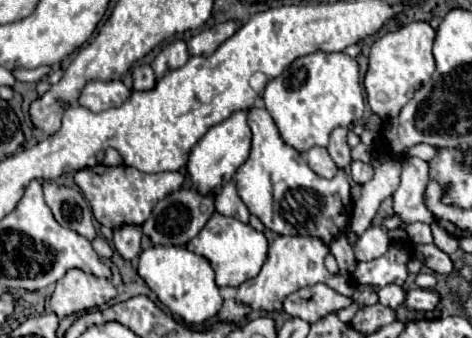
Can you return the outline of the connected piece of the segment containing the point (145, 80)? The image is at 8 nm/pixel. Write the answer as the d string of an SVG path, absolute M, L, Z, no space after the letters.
M141 65L141 67L135 67L133 69L133 89L153 89L157 83L155 79L155 73L149 65Z

